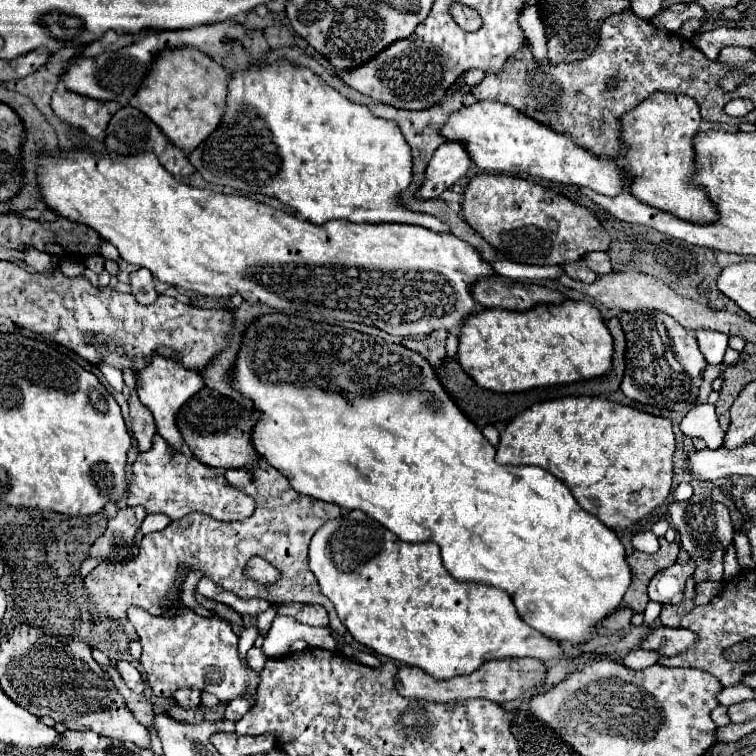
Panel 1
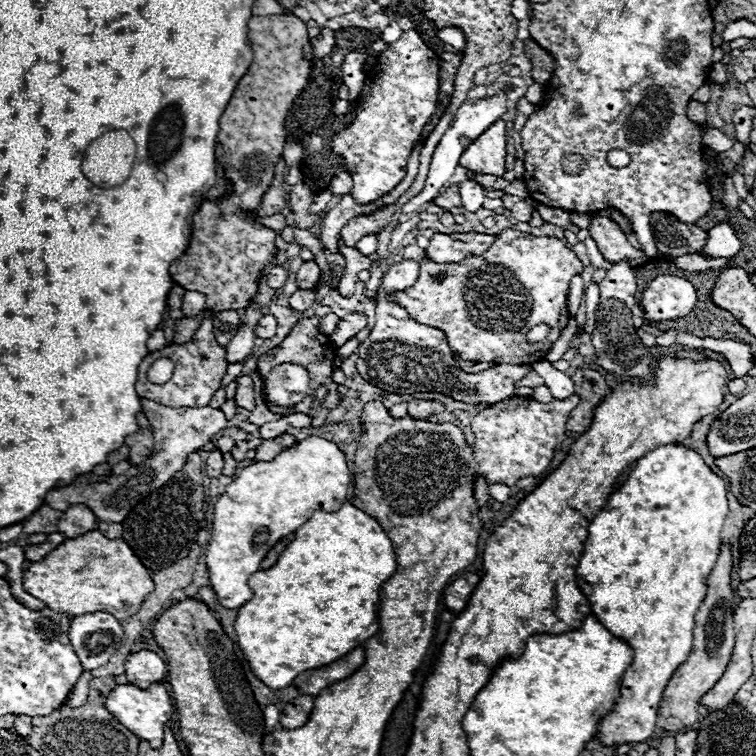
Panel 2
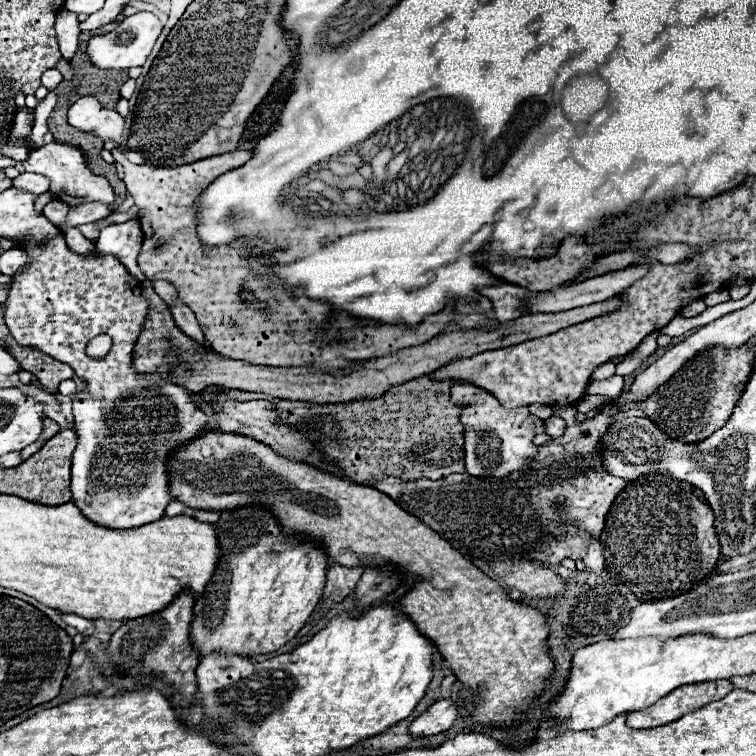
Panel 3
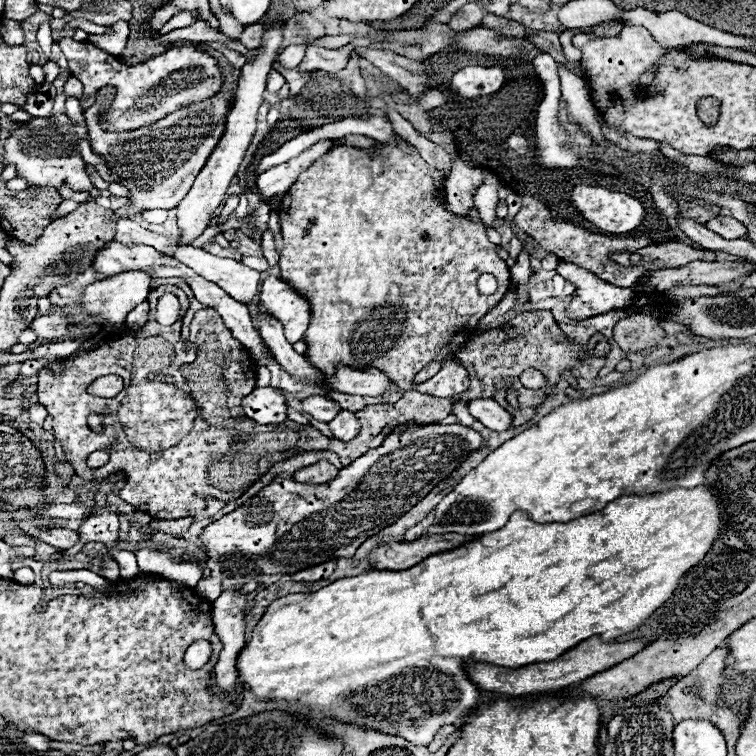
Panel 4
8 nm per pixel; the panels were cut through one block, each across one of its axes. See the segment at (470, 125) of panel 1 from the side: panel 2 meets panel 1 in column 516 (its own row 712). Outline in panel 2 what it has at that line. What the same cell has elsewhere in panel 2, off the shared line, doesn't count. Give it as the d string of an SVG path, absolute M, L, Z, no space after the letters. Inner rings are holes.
M154 682L146 690L136 688L134 684L118 684L106 696L106 710L120 724L128 726L128 730L132 730L132 734L136 734L140 740L146 740L152 748L160 748L162 738L164 738L164 724L170 720L170 716L174 712L174 702L162 682Z

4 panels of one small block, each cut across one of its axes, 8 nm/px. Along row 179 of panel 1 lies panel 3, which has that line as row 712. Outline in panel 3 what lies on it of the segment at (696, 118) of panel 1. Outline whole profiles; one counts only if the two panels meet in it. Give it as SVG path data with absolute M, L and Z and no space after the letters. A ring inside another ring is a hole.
M716 680L716 682L702 682L702 684L688 684L672 690L666 698L660 698L650 708L626 714L626 724L630 728L656 728L670 724L690 712L696 712L712 702L722 700L734 686L730 680Z

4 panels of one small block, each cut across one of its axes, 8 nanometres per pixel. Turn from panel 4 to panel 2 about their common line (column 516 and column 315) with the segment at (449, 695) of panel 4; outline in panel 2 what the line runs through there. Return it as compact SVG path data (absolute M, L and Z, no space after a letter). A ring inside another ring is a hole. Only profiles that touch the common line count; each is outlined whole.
M344 502L342 508L338 512L324 512L324 510L316 510L316 514L304 522L304 526L300 526L300 530L296 530L296 538L290 542L290 546L284 550L284 554L278 558L278 562L268 568L268 570L258 570L256 574L252 574L250 578L250 588L254 592L252 600L246 602L244 606L238 608L238 616L234 622L234 630L238 636L238 644L240 650L244 652L246 660L252 666L252 672L258 680L262 680L266 686L272 688L284 688L288 686L300 672L310 670L310 668L320 668L324 664L332 664L334 660L338 660L340 656L348 654L352 648L356 648L360 642L368 640L370 636L374 636L378 632L378 592L380 586L396 572L396 554L392 548L390 538L386 536L386 532L382 530L382 526L368 514L364 514L360 508L356 508L352 502Z

